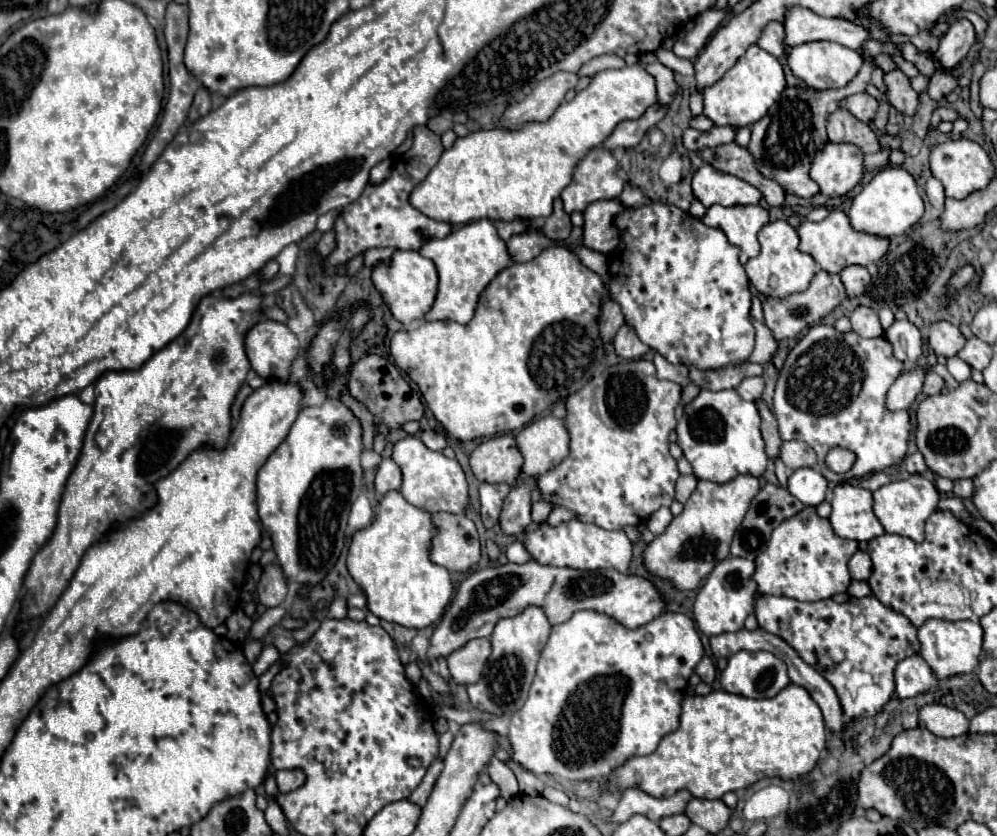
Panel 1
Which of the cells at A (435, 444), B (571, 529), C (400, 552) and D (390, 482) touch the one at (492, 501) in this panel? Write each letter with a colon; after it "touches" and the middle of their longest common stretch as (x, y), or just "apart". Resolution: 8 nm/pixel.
A: apart
B: apart
C: apart
D: apart

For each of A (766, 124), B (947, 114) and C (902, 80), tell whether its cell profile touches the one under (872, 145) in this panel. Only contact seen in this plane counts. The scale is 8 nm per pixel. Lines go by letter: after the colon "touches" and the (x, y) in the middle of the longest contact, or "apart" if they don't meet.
A: touches (826, 122)
B: apart
C: apart

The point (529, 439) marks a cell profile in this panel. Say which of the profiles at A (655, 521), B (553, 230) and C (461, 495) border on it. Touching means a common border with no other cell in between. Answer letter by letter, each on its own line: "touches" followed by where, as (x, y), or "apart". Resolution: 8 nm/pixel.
A: apart
B: apart
C: apart

